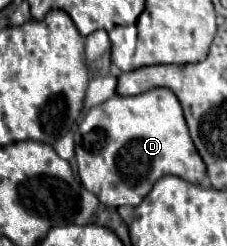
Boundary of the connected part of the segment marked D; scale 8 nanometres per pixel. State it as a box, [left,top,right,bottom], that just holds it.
[76,87,206,207]

